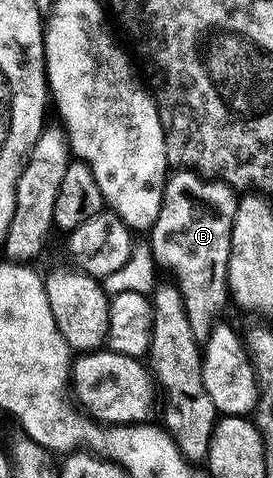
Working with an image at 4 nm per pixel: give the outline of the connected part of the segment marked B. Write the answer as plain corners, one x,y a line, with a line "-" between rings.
175,170
168,177
163,189
161,212
157,212
157,220
149,231
151,255
155,257
156,267
171,270
173,284
181,292
185,312
189,316
189,328
193,328
193,336
206,340
211,330
220,321
219,313
229,306
227,292
227,269
229,268
229,248
233,232
233,216
237,212
239,198
236,191
224,182
214,178
204,178
193,170

